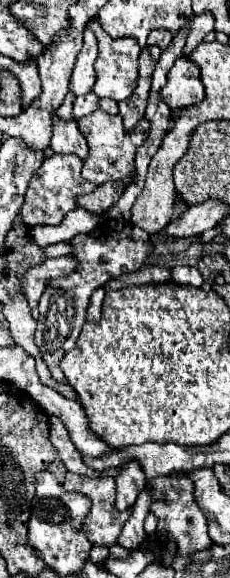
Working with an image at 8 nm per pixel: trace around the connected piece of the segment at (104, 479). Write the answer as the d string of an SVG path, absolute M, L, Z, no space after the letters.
M66 473L64 489L80 491L80 493L88 495L92 501L92 509L82 527L88 541L92 545L102 545L102 547L116 545L124 523L132 515L132 509L126 509L126 511L116 509L114 477L108 477L108 475L84 477L84 475L76 475L76 473Z

